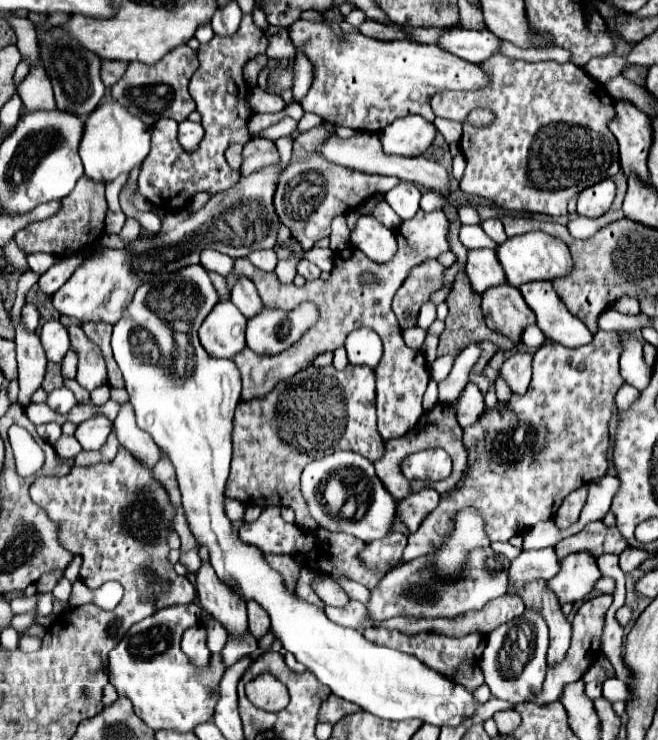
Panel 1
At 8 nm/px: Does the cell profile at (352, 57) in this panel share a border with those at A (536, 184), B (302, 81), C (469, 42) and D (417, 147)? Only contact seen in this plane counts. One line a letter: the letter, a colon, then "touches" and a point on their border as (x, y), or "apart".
A: touches (461, 91)
B: touches (312, 72)
C: touches (457, 55)
D: touches (406, 116)

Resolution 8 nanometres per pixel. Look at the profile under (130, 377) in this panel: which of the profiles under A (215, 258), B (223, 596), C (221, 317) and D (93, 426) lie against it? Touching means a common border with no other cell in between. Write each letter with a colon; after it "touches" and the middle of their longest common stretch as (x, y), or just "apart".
A: touches (203, 267)
B: touches (224, 583)
C: touches (211, 310)
D: apart

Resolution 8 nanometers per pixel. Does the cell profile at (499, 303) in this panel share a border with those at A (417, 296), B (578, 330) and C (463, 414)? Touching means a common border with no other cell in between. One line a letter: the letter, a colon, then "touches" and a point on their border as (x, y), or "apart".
A: apart
B: touches (527, 304)
C: apart

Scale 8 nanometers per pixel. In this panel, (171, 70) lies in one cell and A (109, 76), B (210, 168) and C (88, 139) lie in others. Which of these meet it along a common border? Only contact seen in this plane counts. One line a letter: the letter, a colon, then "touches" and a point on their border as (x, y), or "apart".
A: touches (122, 76)
B: touches (191, 79)
C: touches (129, 111)

